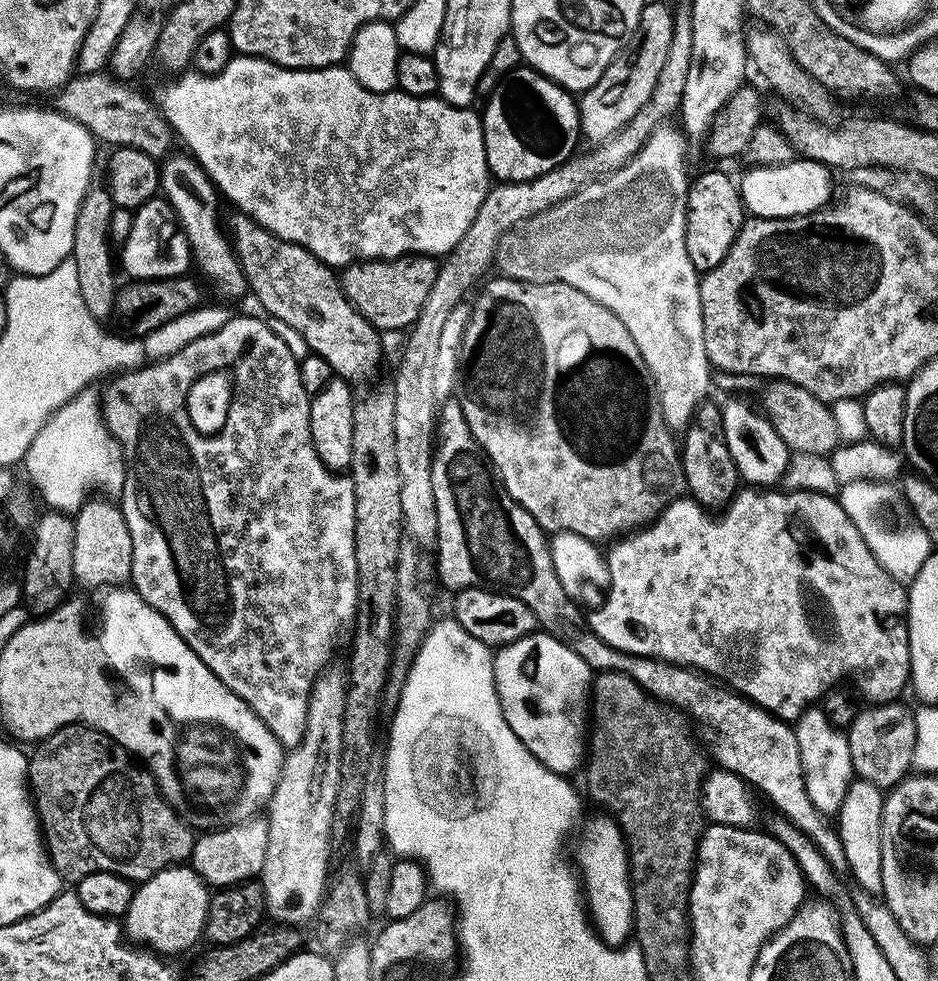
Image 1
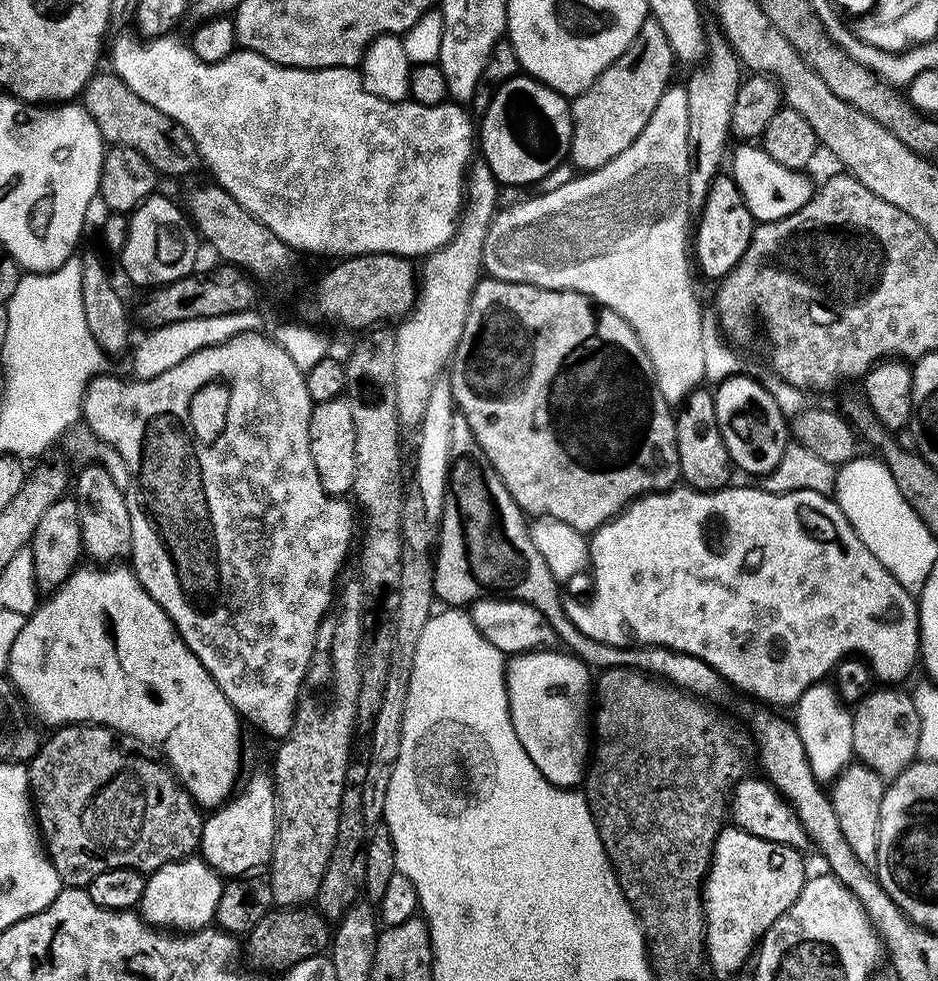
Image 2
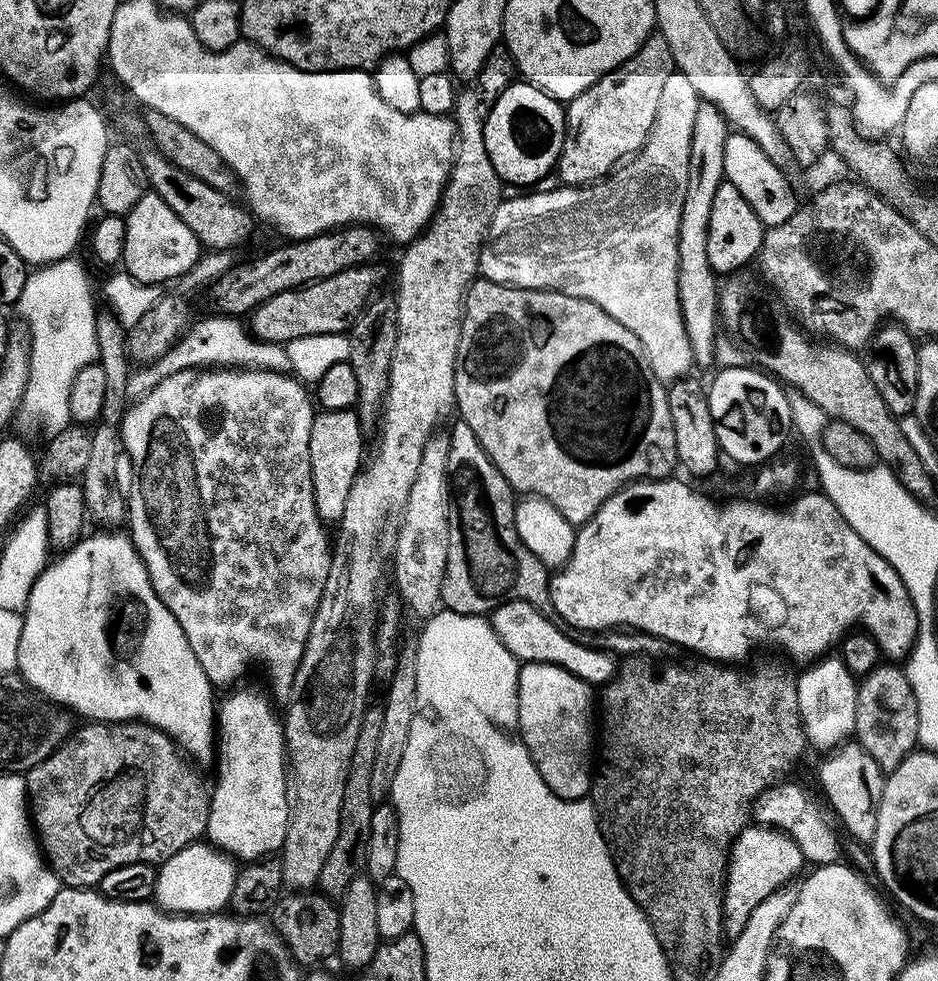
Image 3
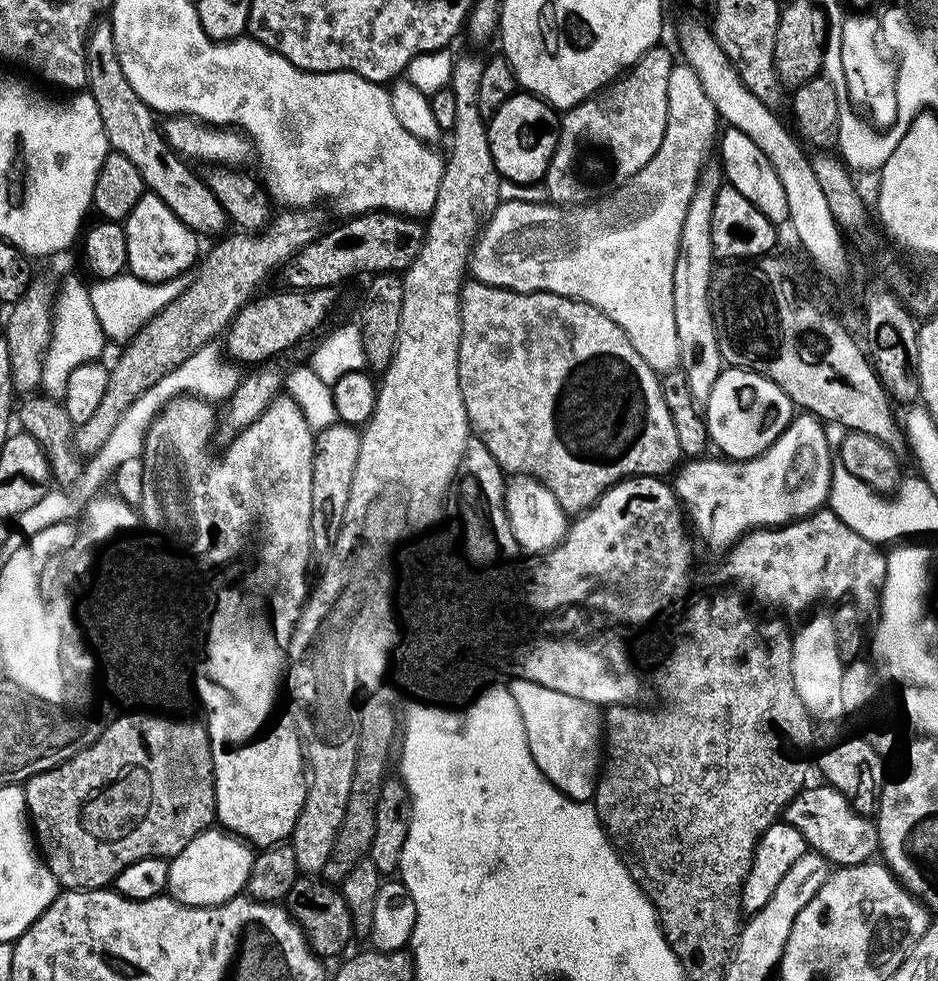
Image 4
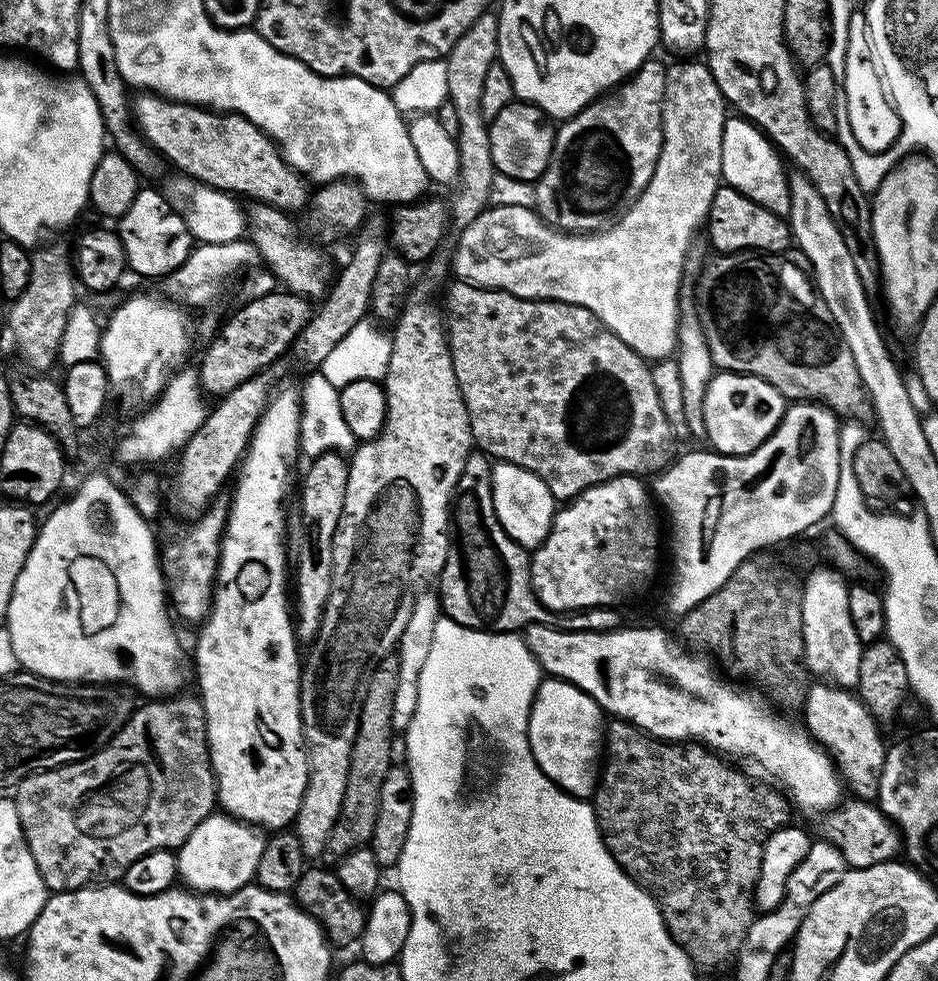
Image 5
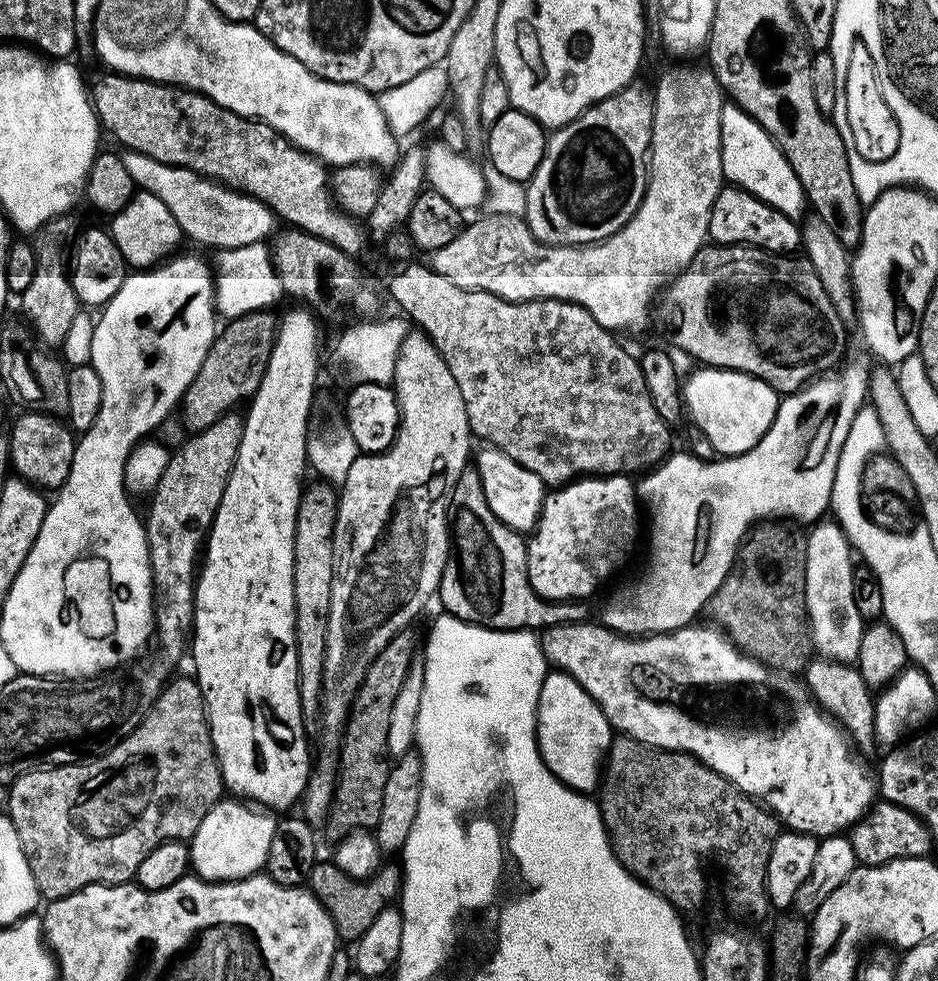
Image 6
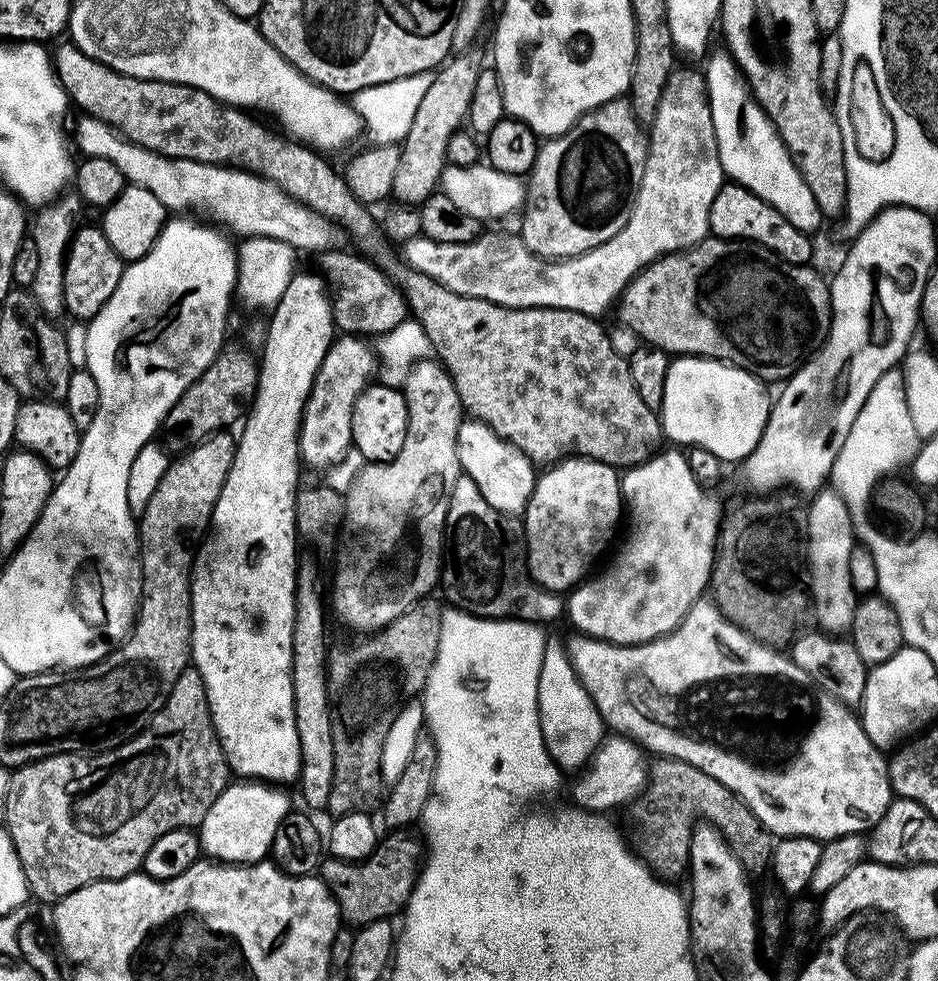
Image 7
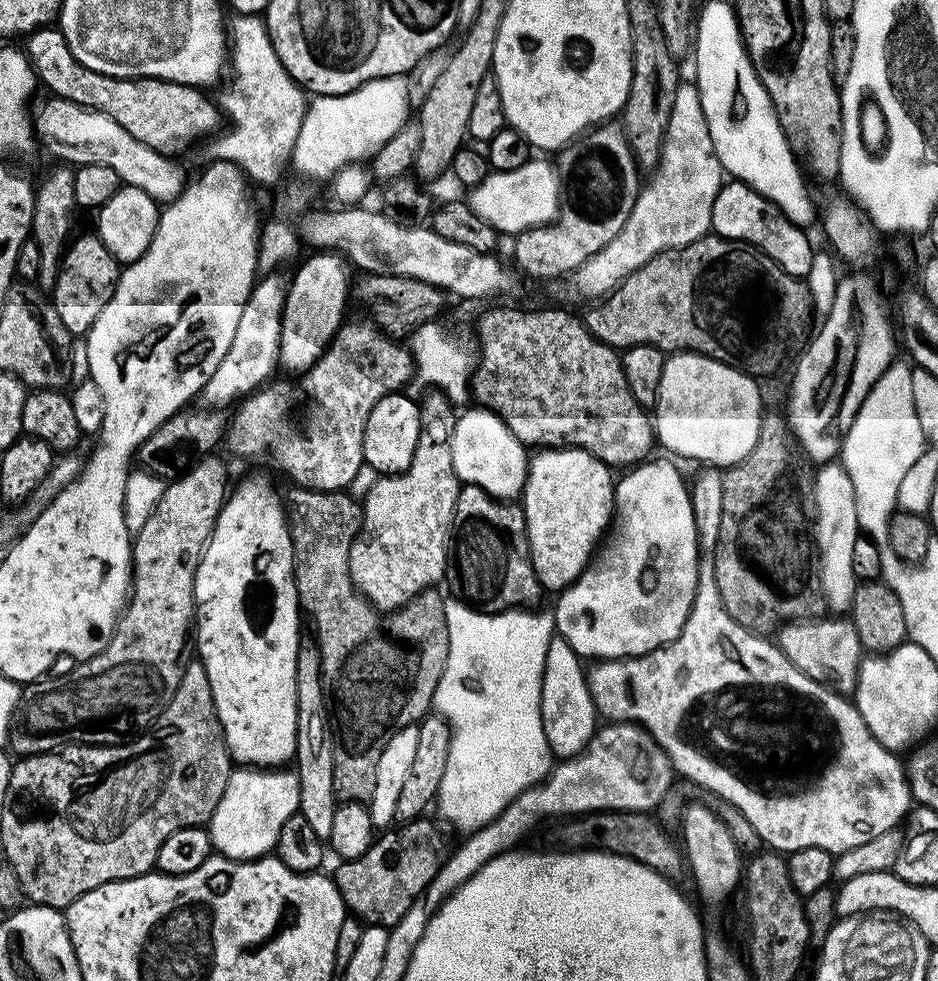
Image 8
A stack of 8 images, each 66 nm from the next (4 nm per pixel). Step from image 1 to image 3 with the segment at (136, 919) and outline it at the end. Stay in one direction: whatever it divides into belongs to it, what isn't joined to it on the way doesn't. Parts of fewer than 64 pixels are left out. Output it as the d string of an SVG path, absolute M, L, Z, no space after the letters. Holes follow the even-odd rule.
M207 842L191 844L178 850L174 858L159 865L156 873L155 903L166 912L185 916L223 913L229 907L237 871L233 857L224 855L219 848L214 848Z

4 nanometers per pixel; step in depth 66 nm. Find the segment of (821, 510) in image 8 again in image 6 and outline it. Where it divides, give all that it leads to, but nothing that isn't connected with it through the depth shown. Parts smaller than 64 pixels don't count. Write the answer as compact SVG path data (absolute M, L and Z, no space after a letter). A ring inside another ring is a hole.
M817 523L813 527L817 528L806 536L806 610L808 625L812 628L812 646L825 660L852 664L860 657L866 627L862 614L858 614L858 605L854 603L854 549L839 524L824 523Z

